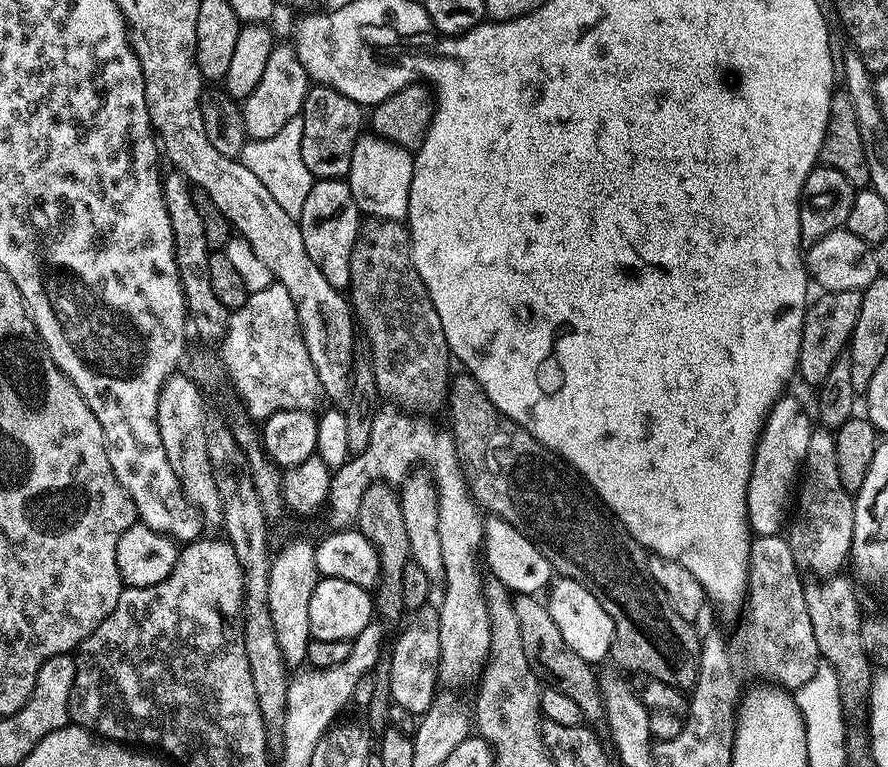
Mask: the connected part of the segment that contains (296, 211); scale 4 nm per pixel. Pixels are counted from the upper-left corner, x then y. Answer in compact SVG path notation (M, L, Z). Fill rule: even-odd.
M301 115L295 116L272 138L249 139L244 144L240 161L270 191L274 200L292 219L299 219L303 203L315 184L312 172L308 171L302 160L302 129L305 122Z

